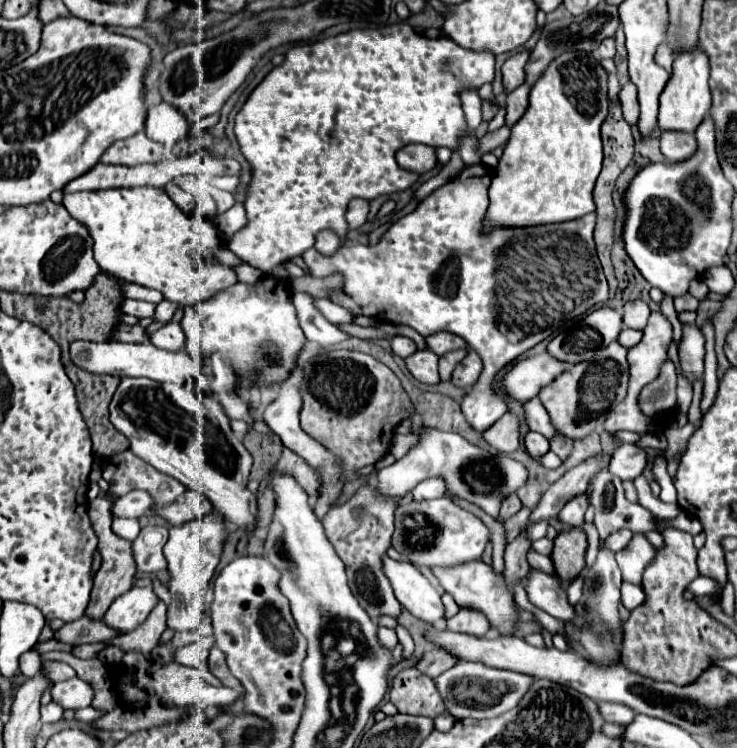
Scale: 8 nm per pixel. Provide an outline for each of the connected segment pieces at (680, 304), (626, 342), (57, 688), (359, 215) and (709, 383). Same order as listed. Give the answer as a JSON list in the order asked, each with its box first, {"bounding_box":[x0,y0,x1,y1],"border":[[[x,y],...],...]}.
[{"bounding_box":[674,294,698,310],"border":[[[686,294],[686,296],[676,298],[674,306],[676,306],[676,310],[698,310],[698,300],[694,296]]]},{"bounding_box":[618,328,642,348],"border":[[[624,328],[624,330],[620,332],[620,336],[618,336],[618,342],[620,342],[624,348],[632,348],[632,346],[636,346],[640,340],[642,340],[642,332],[630,330],[630,328]]]},{"bounding_box":[50,678,94,710],"border":[[[72,678],[66,682],[56,682],[50,690],[52,702],[60,704],[64,710],[68,708],[86,708],[92,702],[94,690],[90,688],[88,682],[80,678]]]},{"bounding_box":[346,198,368,230],"border":[[[360,198],[352,200],[346,211],[346,220],[348,226],[350,226],[350,230],[360,228],[366,222],[366,218],[368,218],[368,202],[360,200]]]},{"bounding_box":[700,324,718,414],"border":[[[712,324],[704,326],[704,336],[706,336],[706,354],[704,360],[704,387],[700,402],[700,410],[705,414],[713,404],[718,390],[717,359],[715,353],[715,332]]]}]

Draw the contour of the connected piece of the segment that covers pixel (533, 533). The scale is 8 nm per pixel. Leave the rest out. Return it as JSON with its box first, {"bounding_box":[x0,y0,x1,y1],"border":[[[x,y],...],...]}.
{"bounding_box":[520,520,548,542],"border":[[[540,520],[540,522],[534,522],[534,524],[528,522],[524,528],[520,528],[520,532],[526,532],[526,536],[530,538],[530,542],[534,542],[534,540],[546,536],[546,526],[548,526],[546,520]]]}

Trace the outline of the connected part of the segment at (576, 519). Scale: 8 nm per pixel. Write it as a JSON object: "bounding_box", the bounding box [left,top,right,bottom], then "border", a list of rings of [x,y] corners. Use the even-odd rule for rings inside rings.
{"bounding_box":[558,492,588,526],"border":[[[584,492],[584,494],[578,494],[572,500],[568,500],[558,518],[564,522],[564,526],[574,526],[574,524],[582,526],[586,510],[588,510],[588,494]]]}

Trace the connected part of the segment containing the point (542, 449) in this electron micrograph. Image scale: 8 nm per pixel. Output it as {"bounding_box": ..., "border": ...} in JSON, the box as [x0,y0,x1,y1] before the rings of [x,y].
{"bounding_box":[526,432,548,458],"border":[[[528,432],[526,448],[528,448],[530,456],[540,458],[540,456],[544,456],[548,452],[548,440],[542,434],[538,434],[538,432]]]}

